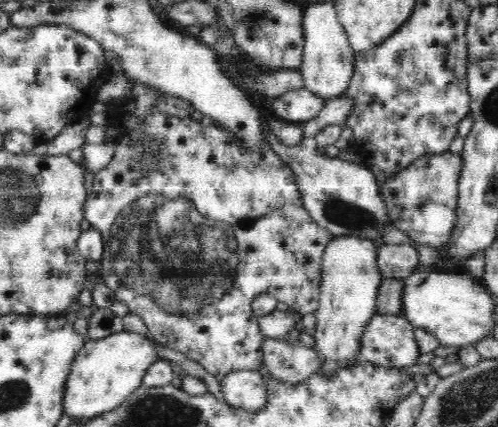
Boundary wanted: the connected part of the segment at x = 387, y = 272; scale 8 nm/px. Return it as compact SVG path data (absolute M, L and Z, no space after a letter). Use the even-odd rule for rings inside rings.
M407 244L377 247L377 269L384 278L403 280L419 268L419 254Z

